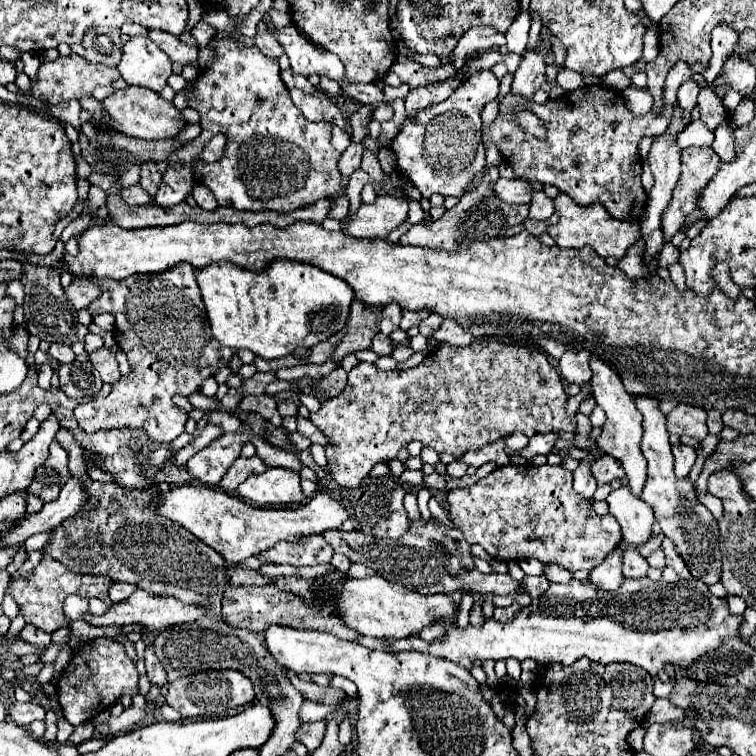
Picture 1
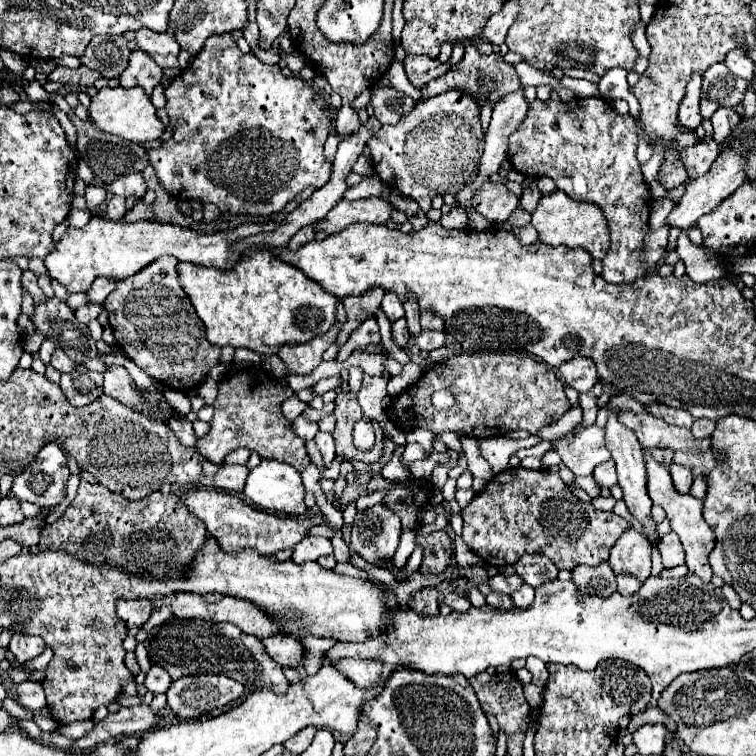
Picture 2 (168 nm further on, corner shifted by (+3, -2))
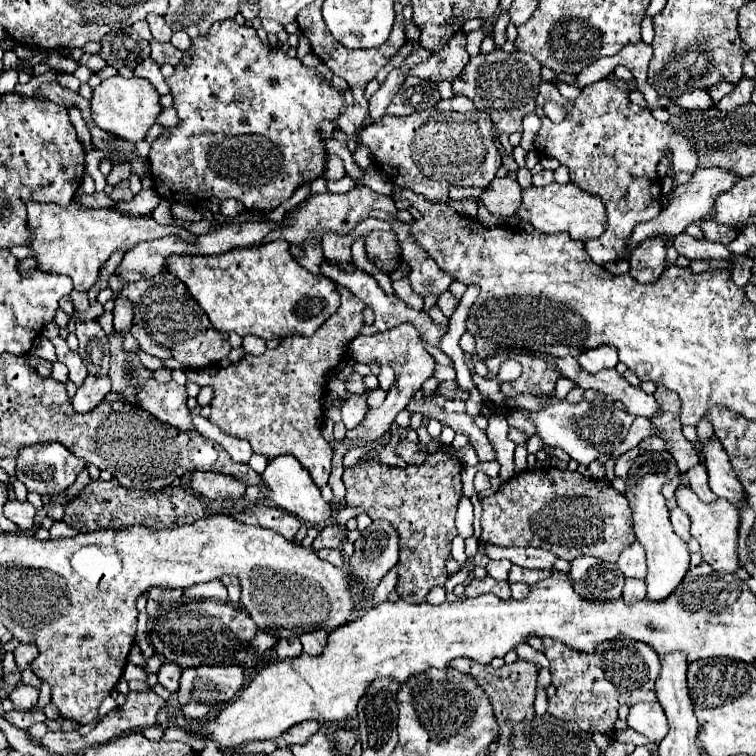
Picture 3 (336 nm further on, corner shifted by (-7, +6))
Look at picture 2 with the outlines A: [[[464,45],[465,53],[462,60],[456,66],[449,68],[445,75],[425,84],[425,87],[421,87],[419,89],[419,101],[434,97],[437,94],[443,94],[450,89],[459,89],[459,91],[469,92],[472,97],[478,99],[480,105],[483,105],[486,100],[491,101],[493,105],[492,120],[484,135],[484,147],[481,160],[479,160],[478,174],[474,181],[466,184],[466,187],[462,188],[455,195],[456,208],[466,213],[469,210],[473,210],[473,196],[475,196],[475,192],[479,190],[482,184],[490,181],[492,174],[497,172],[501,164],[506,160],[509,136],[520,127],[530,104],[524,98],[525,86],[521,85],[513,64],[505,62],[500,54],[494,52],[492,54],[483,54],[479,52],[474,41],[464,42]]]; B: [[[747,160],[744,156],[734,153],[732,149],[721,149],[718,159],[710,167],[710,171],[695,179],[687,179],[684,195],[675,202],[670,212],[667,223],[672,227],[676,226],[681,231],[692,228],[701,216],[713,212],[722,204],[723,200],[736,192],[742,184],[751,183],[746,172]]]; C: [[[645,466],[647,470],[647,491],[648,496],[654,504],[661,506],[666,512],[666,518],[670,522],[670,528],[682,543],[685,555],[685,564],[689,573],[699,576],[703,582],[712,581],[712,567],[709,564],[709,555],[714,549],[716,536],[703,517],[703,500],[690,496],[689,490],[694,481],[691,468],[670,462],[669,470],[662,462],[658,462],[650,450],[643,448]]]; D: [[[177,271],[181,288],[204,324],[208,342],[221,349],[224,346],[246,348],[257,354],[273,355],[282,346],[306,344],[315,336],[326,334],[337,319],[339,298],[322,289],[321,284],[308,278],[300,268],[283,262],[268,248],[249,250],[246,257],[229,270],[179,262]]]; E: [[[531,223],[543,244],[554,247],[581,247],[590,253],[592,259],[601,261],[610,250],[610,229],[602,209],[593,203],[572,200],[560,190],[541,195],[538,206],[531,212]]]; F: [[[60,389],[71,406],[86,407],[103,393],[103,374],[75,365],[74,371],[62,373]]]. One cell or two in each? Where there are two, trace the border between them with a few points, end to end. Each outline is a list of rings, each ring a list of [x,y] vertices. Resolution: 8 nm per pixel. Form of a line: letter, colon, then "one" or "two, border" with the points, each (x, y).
A: two, border (520, 84), (516, 90), (504, 94), (495, 105)
B: one
C: two, border (669, 470), (673, 485), (680, 492), (688, 493)
D: one
E: one
F: one

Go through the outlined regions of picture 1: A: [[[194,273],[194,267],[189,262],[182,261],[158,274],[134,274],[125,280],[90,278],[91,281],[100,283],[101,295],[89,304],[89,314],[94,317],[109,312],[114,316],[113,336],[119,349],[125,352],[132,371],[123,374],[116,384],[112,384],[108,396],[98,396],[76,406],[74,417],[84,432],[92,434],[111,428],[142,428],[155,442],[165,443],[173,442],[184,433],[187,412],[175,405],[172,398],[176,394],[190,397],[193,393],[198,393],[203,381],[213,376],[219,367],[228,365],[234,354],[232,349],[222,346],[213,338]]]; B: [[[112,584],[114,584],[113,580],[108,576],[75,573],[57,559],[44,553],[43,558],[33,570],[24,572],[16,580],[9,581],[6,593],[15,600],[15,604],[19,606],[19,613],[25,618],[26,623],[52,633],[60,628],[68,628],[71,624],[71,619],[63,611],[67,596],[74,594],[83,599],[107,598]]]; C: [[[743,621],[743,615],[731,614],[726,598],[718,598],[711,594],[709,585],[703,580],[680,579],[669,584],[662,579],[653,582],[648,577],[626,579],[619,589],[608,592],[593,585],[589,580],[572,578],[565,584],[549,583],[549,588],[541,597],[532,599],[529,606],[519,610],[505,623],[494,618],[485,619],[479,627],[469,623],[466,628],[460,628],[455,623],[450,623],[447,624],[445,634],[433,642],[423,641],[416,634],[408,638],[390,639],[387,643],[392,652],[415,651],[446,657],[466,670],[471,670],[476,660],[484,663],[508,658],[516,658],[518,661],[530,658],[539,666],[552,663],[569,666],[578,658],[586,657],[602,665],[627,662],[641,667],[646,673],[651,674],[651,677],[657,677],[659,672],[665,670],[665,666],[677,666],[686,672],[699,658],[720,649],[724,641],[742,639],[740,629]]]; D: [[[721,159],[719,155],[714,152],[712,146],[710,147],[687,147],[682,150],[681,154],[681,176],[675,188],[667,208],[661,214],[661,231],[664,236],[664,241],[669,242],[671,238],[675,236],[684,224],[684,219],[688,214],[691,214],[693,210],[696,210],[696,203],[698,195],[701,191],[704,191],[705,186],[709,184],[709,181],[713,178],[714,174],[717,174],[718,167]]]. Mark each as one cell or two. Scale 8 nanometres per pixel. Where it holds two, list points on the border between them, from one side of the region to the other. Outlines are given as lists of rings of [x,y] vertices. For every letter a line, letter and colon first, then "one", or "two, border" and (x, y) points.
A: one
B: one
C: one
D: one

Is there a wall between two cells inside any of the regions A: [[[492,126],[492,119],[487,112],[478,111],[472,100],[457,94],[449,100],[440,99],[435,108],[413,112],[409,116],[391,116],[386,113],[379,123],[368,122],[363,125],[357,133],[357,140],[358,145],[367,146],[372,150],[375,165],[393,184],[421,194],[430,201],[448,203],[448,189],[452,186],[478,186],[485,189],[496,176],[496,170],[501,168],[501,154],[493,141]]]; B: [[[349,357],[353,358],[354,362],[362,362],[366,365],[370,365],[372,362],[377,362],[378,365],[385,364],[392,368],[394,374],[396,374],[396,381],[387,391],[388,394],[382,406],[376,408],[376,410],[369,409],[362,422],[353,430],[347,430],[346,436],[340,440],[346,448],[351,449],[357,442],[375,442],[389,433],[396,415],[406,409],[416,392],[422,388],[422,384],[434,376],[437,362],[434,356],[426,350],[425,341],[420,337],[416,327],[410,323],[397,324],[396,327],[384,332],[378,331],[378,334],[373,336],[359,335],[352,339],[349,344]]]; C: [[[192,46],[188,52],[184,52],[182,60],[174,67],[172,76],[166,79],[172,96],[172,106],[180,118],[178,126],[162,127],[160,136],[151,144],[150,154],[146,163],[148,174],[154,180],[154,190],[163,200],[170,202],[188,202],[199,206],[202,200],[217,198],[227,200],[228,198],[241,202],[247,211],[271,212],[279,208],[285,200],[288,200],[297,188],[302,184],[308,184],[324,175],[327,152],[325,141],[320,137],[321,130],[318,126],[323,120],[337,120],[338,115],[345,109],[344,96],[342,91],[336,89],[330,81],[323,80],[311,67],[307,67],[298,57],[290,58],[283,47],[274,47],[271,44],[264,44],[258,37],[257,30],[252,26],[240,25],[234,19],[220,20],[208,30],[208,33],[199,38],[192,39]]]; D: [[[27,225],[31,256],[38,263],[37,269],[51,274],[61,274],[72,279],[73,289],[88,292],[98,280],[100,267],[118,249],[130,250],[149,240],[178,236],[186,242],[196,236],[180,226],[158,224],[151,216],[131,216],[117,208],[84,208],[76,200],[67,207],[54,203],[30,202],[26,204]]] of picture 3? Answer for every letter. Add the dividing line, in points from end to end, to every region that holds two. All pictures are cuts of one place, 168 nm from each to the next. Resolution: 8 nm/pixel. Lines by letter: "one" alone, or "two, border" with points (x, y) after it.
A: one
B: one
C: one
D: one

